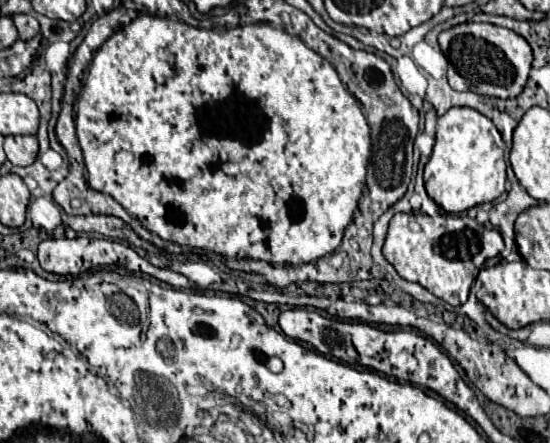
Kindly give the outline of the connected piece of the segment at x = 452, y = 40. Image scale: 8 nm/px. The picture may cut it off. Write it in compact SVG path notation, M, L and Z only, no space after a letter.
M461 23L439 35L439 45L449 61L449 85L457 91L473 91L487 97L511 99L523 93L533 53L529 43L511 29L491 23Z

